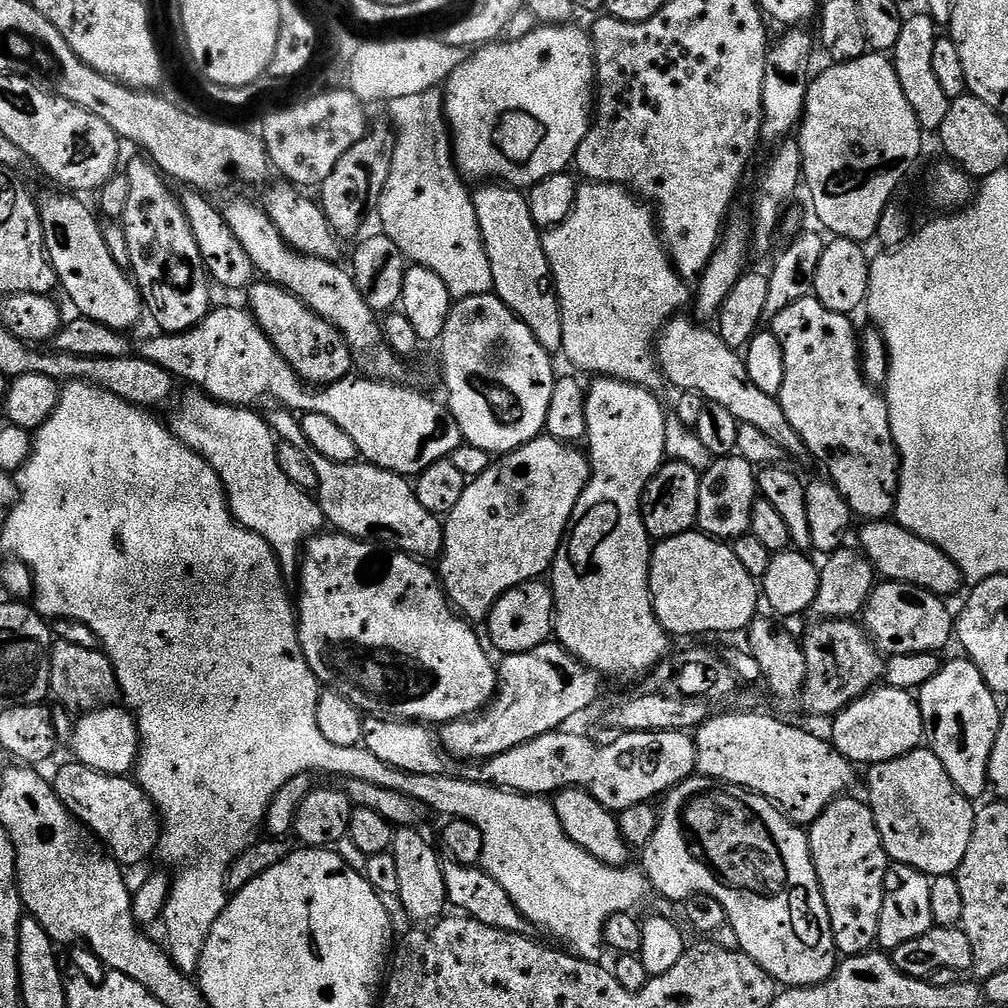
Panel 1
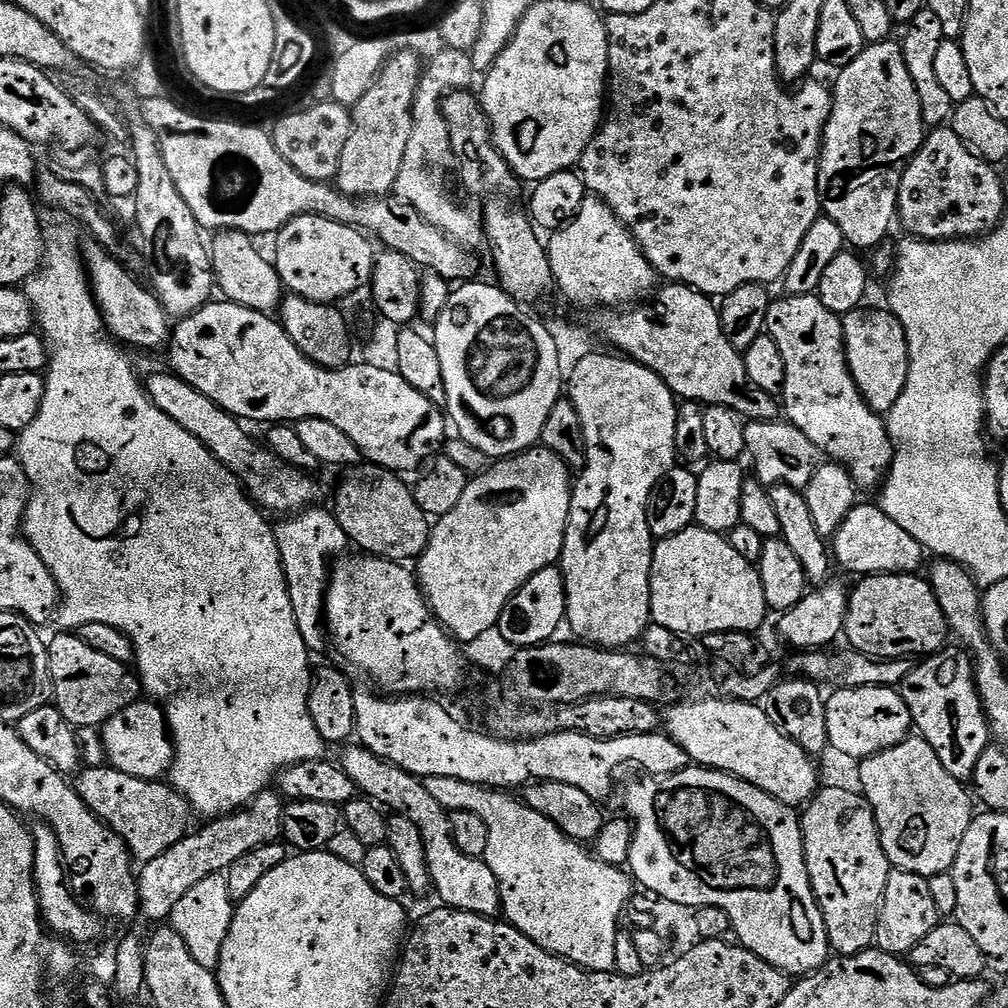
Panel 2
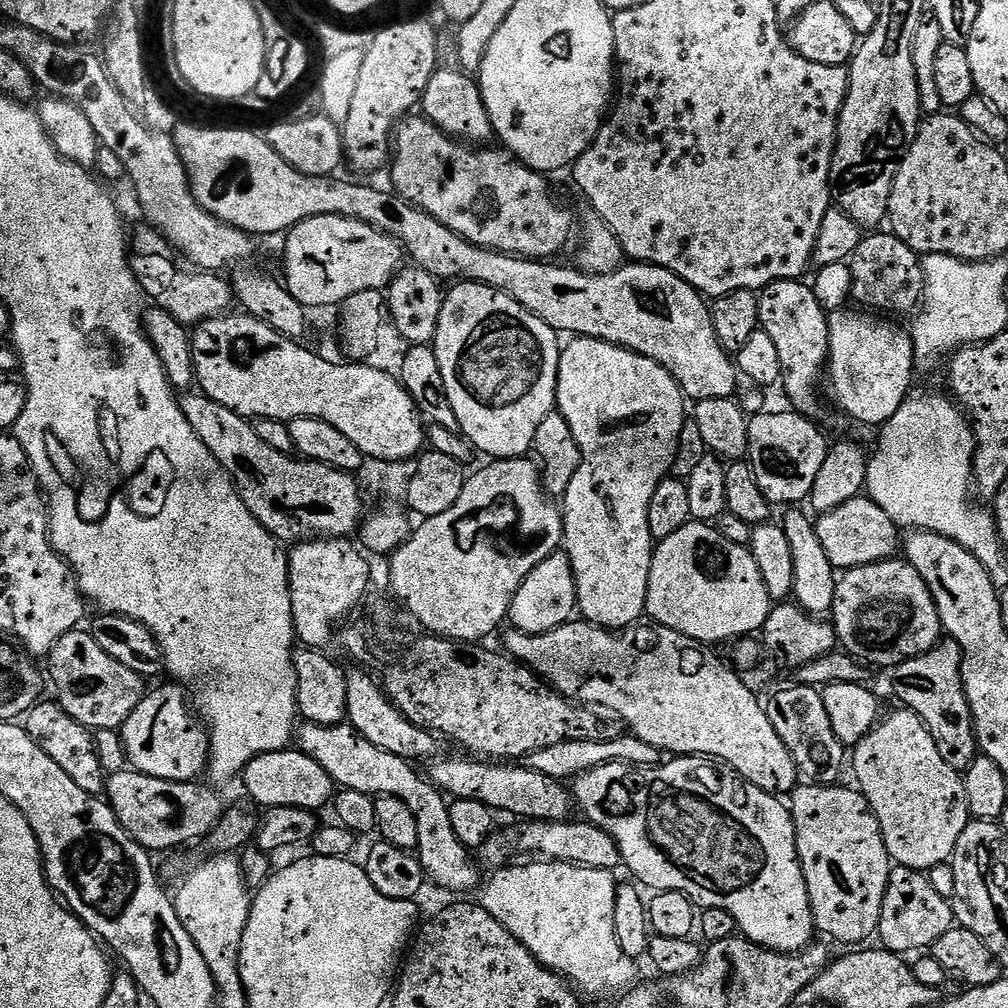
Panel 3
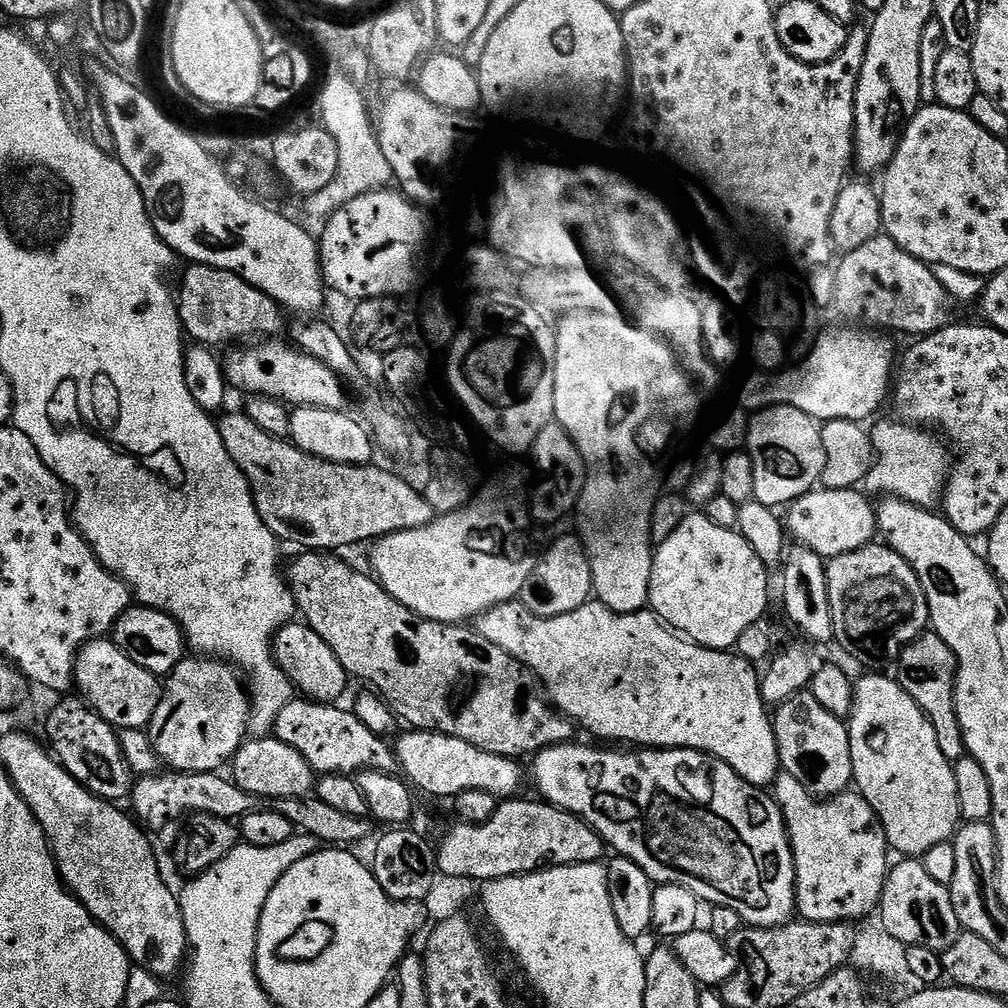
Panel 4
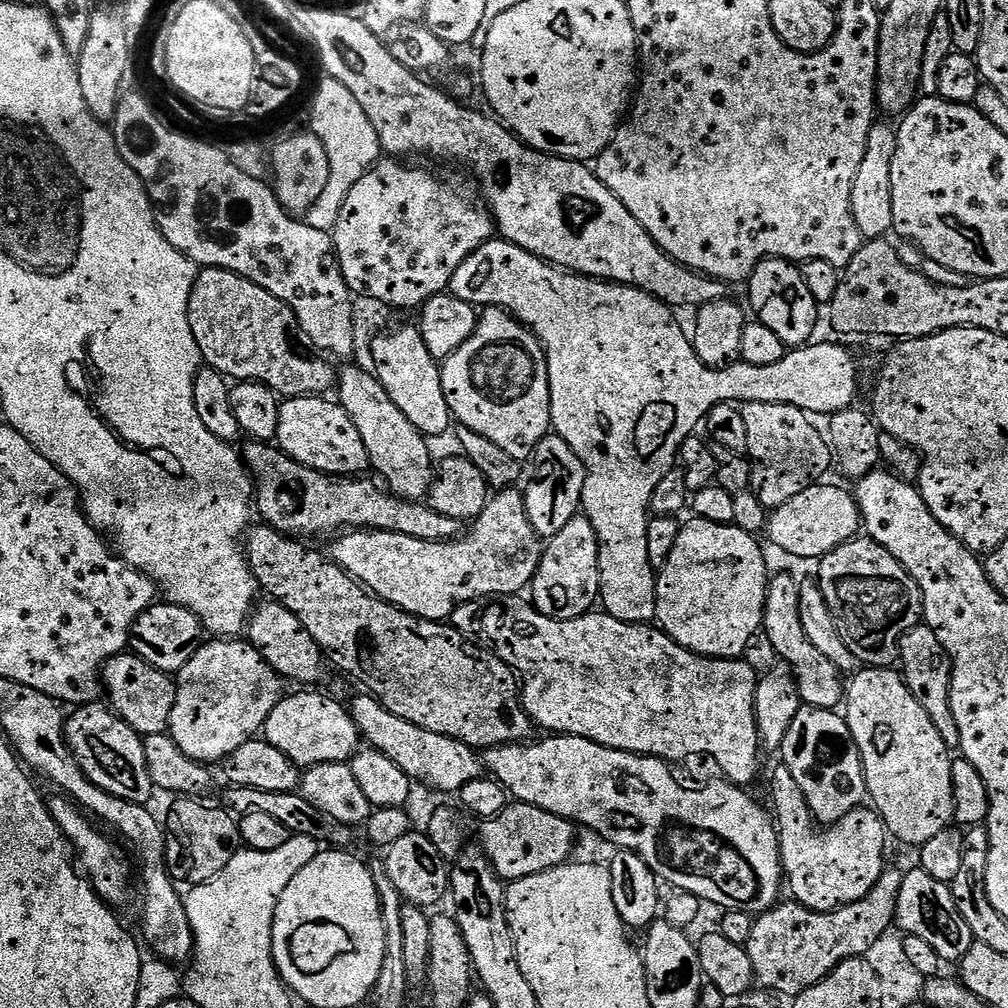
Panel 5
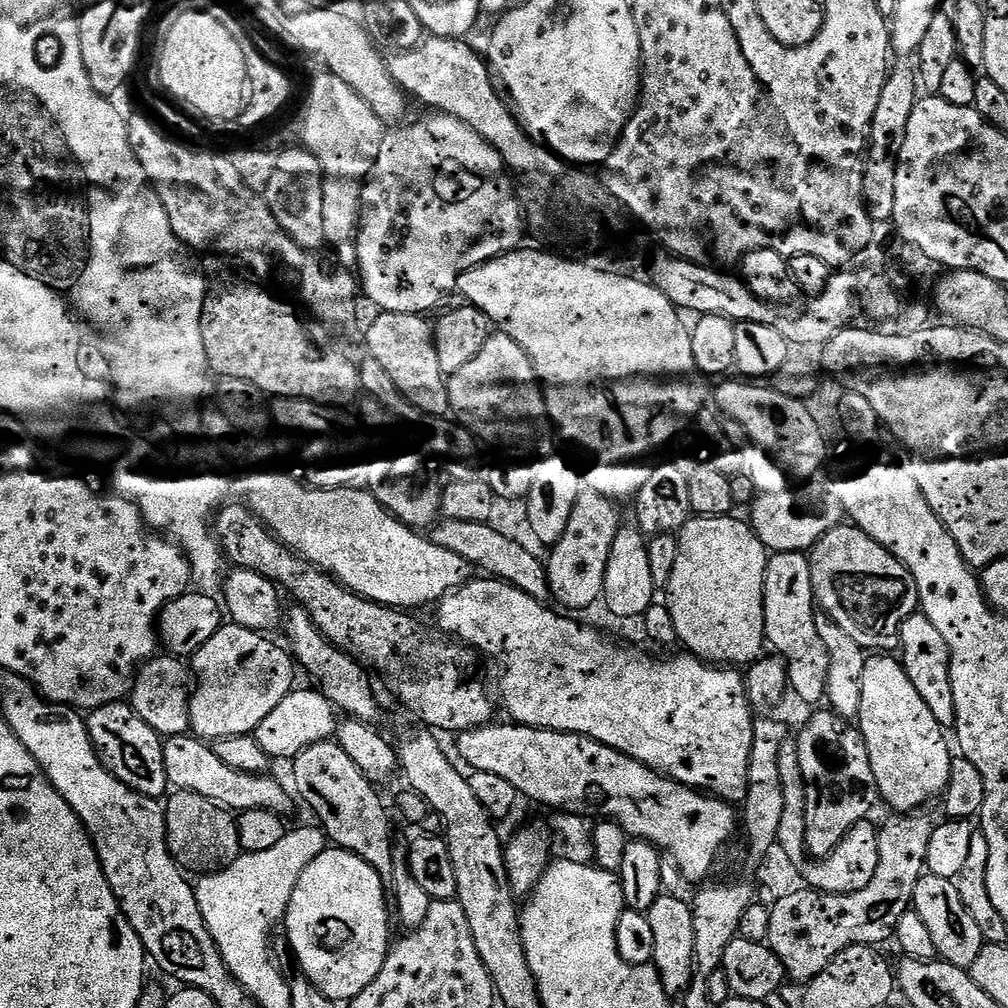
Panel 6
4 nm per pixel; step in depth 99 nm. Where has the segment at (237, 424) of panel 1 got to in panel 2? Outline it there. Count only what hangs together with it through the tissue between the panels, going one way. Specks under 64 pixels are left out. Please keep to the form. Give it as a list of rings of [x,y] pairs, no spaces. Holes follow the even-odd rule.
[[[313,506],[302,512],[285,515],[281,519],[284,521],[275,525],[280,561],[286,574],[286,590],[290,594],[290,606],[294,606],[294,622],[298,622],[302,642],[306,642],[312,654],[329,647],[324,619],[324,594],[328,591],[330,565],[334,558],[347,553],[350,548],[346,530],[342,530],[329,509],[327,512],[320,507]]]

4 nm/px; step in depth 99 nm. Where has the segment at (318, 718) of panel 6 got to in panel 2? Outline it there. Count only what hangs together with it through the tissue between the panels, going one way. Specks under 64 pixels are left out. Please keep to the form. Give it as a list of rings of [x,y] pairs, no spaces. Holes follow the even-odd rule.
[[[359,746],[347,748],[343,749],[344,757],[339,757],[338,763],[346,774],[350,774],[357,789],[367,799],[385,809],[392,808],[388,810],[410,818],[410,822],[418,826],[422,842],[426,846],[426,860],[432,878],[432,888],[440,895],[439,903],[463,912],[495,917],[501,911],[501,906],[500,885],[494,878],[494,870],[490,870],[487,860],[478,856],[467,856],[456,849],[452,837],[450,813],[447,808],[438,806],[438,798],[434,798],[434,794],[426,790],[424,780],[419,776],[411,776],[398,766],[387,764],[370,750]]]

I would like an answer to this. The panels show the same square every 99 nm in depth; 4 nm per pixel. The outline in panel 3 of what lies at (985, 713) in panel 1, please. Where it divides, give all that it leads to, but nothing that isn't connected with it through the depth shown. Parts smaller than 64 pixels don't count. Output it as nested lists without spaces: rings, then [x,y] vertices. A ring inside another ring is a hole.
[[[951,638],[941,639],[931,650],[921,656],[910,658],[891,669],[892,692],[901,701],[903,707],[910,709],[930,730],[934,738],[934,746],[938,746],[938,754],[954,770],[963,773],[972,767],[972,761],[978,755],[976,731],[972,725],[970,702],[964,693],[964,683],[960,667],[964,661],[958,642]]]

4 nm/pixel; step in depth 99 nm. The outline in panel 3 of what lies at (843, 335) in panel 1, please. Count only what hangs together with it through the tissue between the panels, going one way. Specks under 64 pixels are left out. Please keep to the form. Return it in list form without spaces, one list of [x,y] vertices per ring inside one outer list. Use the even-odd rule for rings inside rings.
[[[776,280],[759,293],[760,328],[774,342],[778,358],[782,358],[782,389],[793,409],[801,414],[812,414],[816,408],[816,387],[821,387],[822,373],[828,363],[828,313],[818,302],[815,292],[800,280]]]

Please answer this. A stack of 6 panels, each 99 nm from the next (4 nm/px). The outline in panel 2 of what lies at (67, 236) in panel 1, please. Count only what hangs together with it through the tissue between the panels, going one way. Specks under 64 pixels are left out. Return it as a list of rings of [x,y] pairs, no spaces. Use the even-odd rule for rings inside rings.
[[[95,242],[89,244],[88,249],[83,249],[82,260],[86,265],[92,296],[96,300],[97,307],[100,308],[101,316],[104,318],[105,329],[121,345],[129,346],[128,344],[133,344],[136,348],[163,349],[170,339],[170,317],[164,311],[164,307],[160,304],[156,293],[149,290],[145,285],[144,289],[112,257],[115,255],[109,249],[102,248]]]

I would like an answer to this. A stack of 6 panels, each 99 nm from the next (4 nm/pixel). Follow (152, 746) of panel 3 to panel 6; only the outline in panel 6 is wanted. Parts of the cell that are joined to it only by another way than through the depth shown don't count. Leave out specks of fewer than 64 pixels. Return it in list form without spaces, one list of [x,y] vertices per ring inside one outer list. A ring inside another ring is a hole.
[[[228,622],[218,629],[210,642],[206,642],[206,646],[202,646],[202,650],[191,657],[194,687],[188,727],[197,740],[215,742],[255,733],[262,718],[266,718],[266,714],[270,714],[282,698],[292,693],[294,661],[283,647],[280,649],[268,638]]]

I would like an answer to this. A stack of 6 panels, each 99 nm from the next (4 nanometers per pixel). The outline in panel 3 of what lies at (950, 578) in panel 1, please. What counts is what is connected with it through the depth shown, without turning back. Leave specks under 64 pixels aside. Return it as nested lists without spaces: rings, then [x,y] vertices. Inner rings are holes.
[[[864,494],[838,506],[838,510],[823,513],[815,521],[815,525],[818,542],[822,542],[822,550],[826,550],[826,558],[830,558],[833,568],[837,570],[847,570],[893,559],[902,544],[898,525],[888,517],[886,510],[879,508]]]

